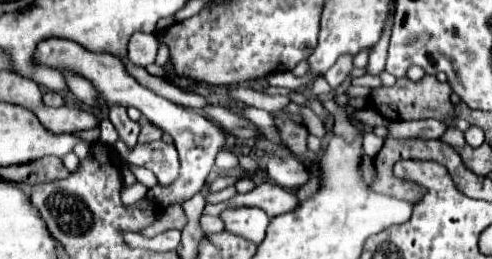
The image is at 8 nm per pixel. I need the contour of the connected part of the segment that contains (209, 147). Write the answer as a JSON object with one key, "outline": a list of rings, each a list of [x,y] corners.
{"outline":[[[46,38],[38,44],[36,58],[42,64],[52,66],[52,68],[72,68],[74,72],[88,78],[96,86],[96,90],[100,92],[106,106],[112,106],[112,104],[134,106],[146,116],[148,122],[152,122],[164,134],[170,134],[174,138],[174,146],[180,154],[180,178],[170,188],[160,188],[160,186],[150,188],[146,196],[152,202],[156,200],[156,204],[160,208],[168,208],[168,206],[176,204],[178,200],[184,202],[184,200],[192,198],[194,194],[198,194],[204,188],[204,180],[208,178],[210,170],[214,168],[214,160],[216,160],[218,152],[226,148],[226,132],[218,124],[206,120],[206,116],[202,116],[202,112],[182,108],[162,96],[158,96],[150,88],[142,86],[134,76],[128,74],[124,62],[112,54],[90,52],[84,46],[80,46],[78,42],[72,42],[66,38]]]}

